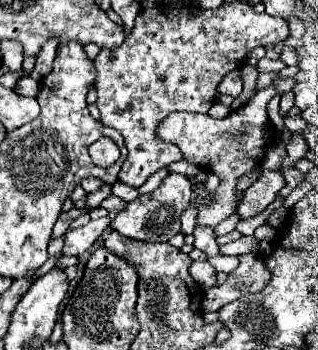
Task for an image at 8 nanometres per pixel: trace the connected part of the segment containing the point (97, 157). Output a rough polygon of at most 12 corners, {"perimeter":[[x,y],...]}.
{"perimeter":[[108,137],[90,145],[90,157],[100,167],[110,167],[120,149]]}

